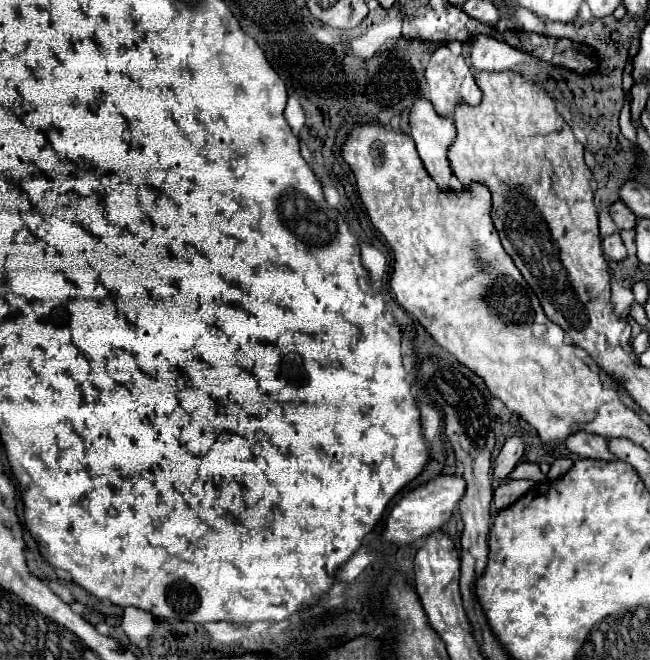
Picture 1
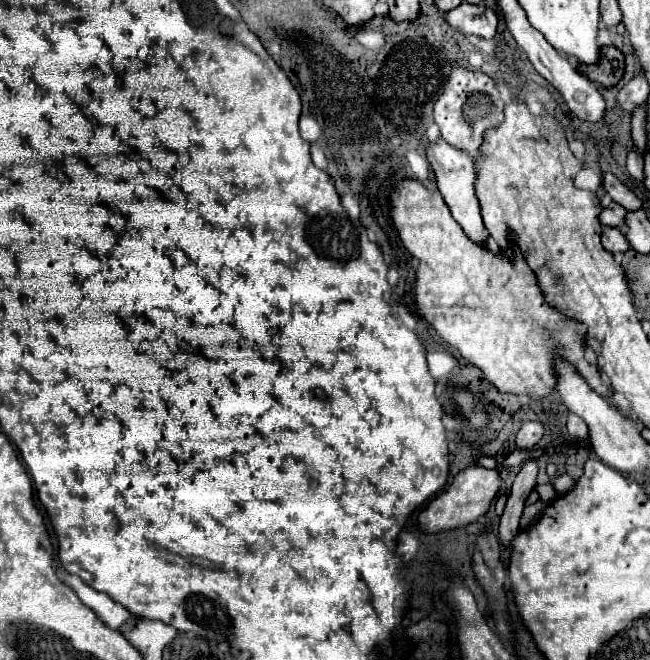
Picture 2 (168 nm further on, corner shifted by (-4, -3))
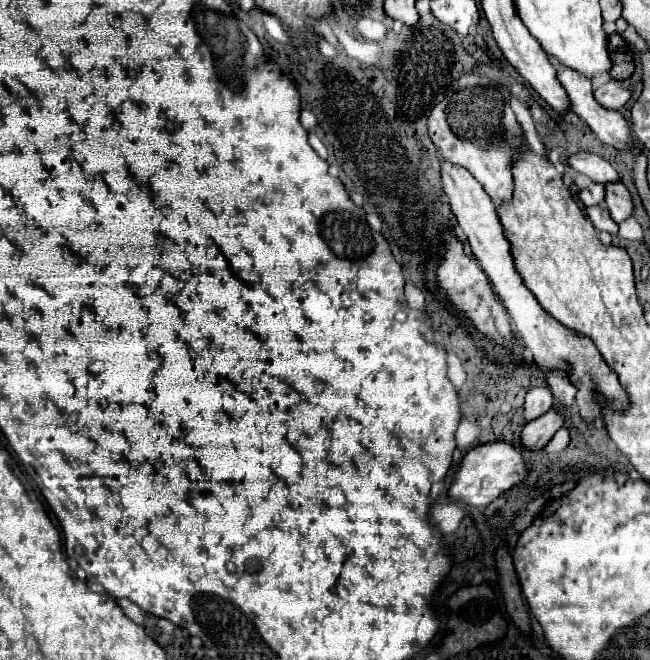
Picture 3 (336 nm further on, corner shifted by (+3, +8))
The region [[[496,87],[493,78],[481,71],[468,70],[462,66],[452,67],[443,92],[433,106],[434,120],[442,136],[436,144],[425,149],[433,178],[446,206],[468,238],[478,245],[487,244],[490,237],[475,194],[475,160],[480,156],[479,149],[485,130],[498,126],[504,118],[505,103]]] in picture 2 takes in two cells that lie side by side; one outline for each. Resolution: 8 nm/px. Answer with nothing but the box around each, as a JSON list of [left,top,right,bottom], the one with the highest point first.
[[433,66,505,161],[425,137,490,245]]

